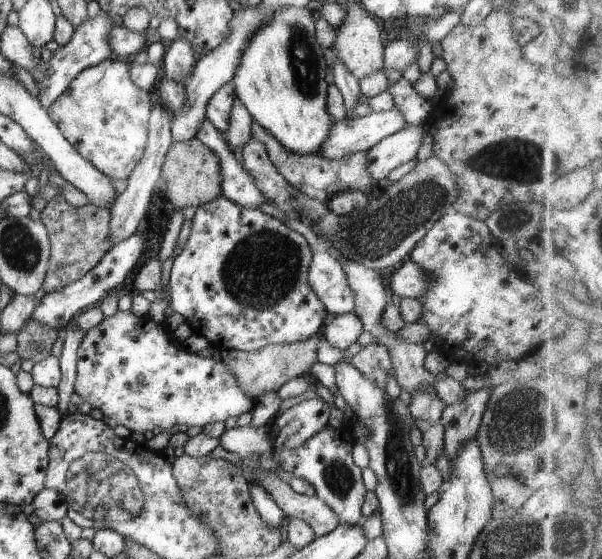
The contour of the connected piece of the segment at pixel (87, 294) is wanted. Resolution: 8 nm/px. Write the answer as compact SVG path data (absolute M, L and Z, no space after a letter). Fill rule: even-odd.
M135 233L119 244L112 246L98 262L98 265L92 268L85 276L73 281L65 288L45 293L41 302L36 304L35 310L32 312L32 320L58 331L65 328L81 311L97 305L105 295L127 282L131 270L138 268L137 262L141 258L144 242L144 235Z

